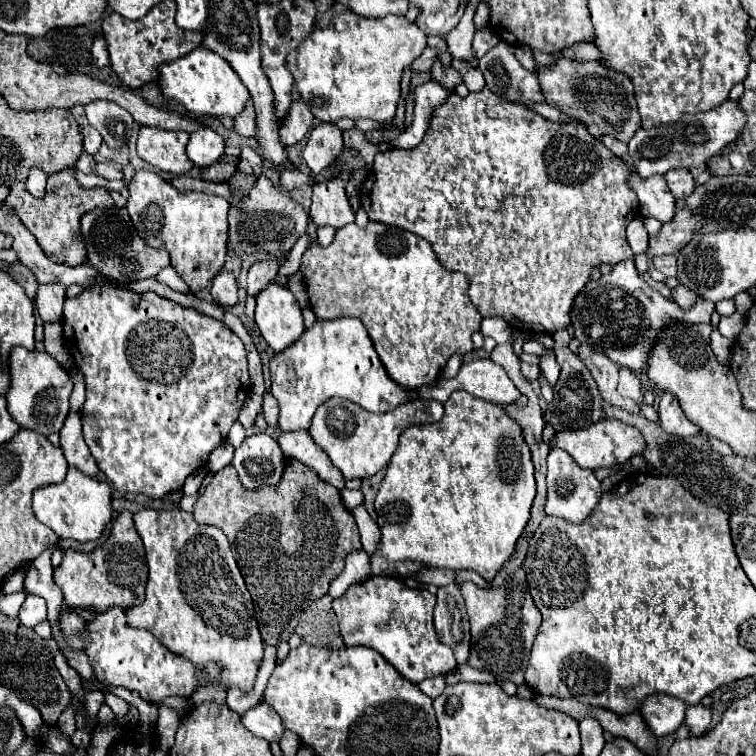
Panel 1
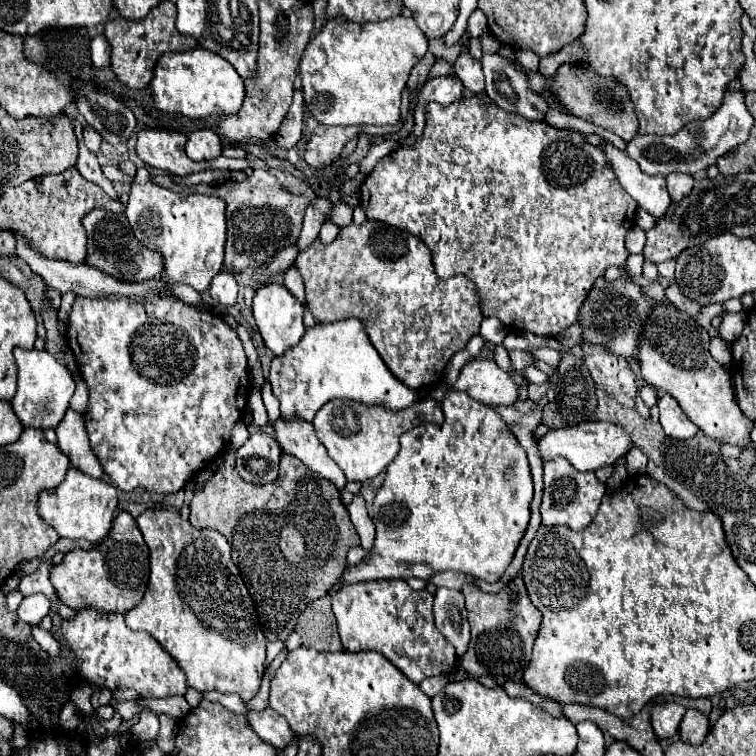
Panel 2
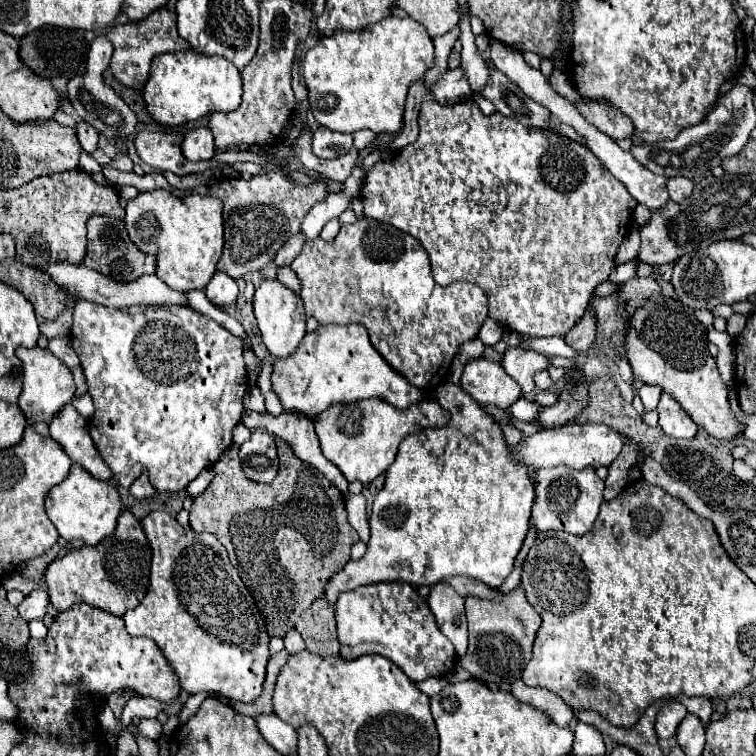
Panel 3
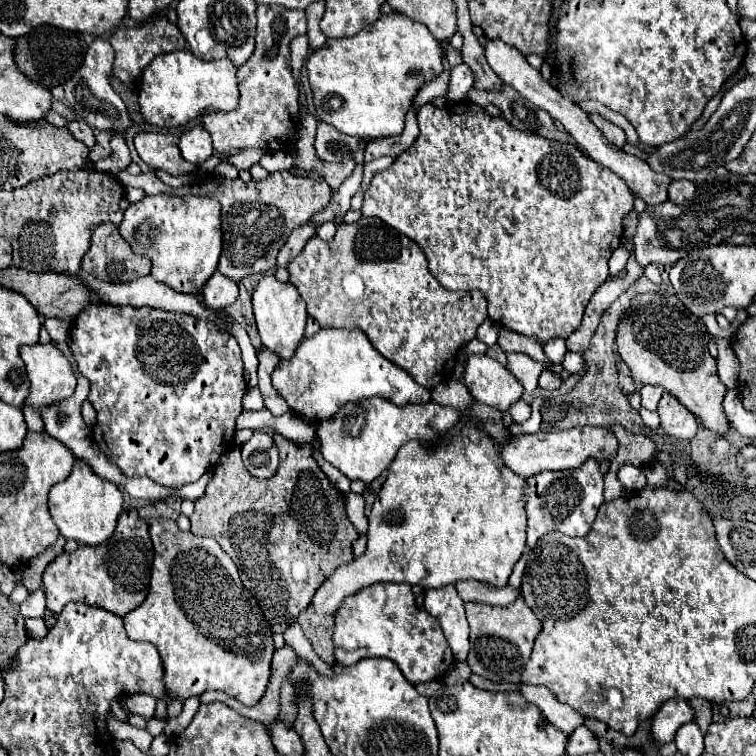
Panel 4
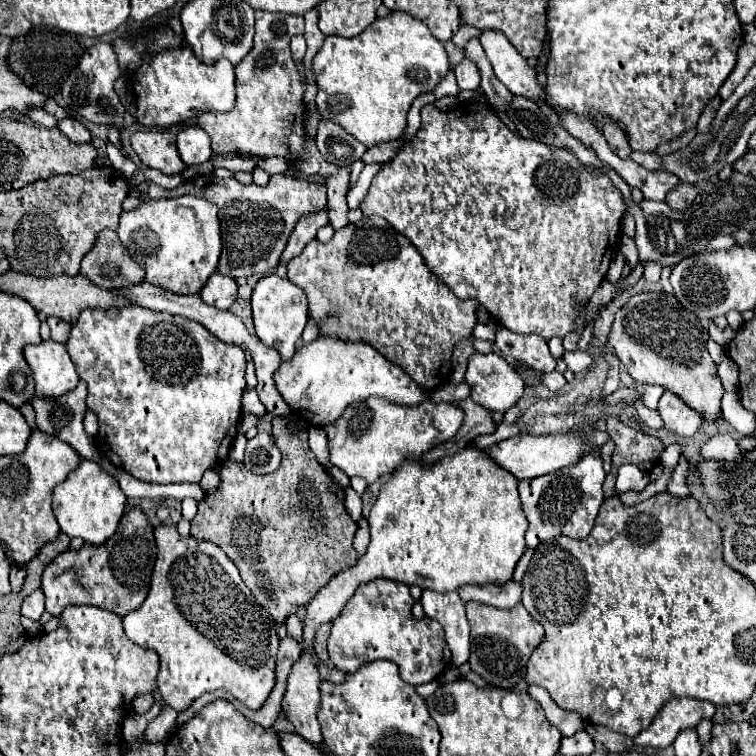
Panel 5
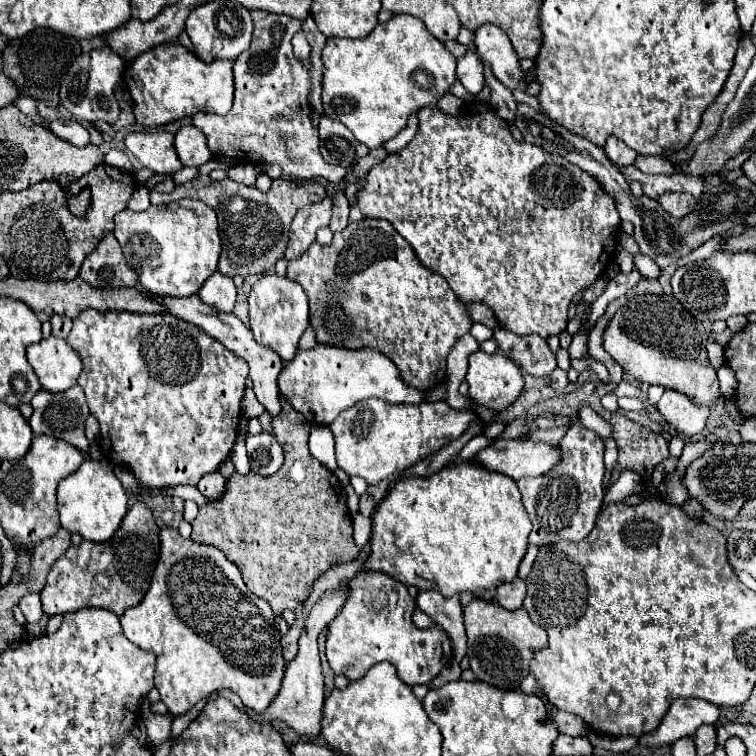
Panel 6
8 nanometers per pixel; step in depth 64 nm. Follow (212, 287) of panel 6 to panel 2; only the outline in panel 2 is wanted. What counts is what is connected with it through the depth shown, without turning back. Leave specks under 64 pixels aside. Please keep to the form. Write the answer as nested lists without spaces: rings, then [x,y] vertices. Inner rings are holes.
[[[218,272],[210,284],[210,296],[214,304],[220,306],[234,306],[238,298],[238,284],[234,274]]]

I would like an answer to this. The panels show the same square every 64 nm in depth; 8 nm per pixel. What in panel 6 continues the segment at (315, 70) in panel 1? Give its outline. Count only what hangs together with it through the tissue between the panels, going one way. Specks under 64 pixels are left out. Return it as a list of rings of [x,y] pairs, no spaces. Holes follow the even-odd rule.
[[[394,14],[388,22],[378,24],[370,32],[370,36],[366,36],[366,38],[356,38],[356,40],[352,40],[352,38],[328,38],[328,42],[326,42],[324,50],[322,50],[322,66],[324,66],[324,70],[322,70],[322,106],[324,106],[324,114],[330,116],[332,120],[342,122],[348,130],[352,130],[354,138],[358,142],[362,142],[364,146],[368,146],[368,148],[380,148],[384,142],[392,140],[400,130],[406,128],[408,116],[412,112],[416,112],[416,110],[420,110],[424,106],[430,106],[430,104],[438,104],[438,100],[448,92],[448,86],[452,86],[456,82],[456,58],[446,50],[446,46],[440,40],[436,40],[426,30],[426,26],[418,18],[414,18],[410,14]]]

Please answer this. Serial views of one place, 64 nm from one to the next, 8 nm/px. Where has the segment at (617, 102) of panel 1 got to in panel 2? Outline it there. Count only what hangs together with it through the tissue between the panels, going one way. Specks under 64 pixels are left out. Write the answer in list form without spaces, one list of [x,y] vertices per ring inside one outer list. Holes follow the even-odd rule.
[[[562,64],[554,76],[548,80],[550,92],[562,100],[562,108],[570,114],[590,120],[596,126],[604,126],[618,134],[624,142],[630,142],[638,134],[638,118],[634,112],[634,104],[630,104],[630,96],[626,86],[618,84],[618,80],[610,80],[608,76],[598,76],[592,68],[584,68],[580,64]]]

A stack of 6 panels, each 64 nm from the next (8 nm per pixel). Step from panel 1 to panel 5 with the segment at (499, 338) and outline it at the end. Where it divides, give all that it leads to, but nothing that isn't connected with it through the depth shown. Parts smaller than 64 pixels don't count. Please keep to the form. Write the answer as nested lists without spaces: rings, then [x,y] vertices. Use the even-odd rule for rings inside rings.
[[[490,320],[488,324],[478,324],[474,328],[474,338],[480,338],[480,340],[488,340],[488,342],[494,342],[494,332],[496,332],[496,324],[494,320]]]

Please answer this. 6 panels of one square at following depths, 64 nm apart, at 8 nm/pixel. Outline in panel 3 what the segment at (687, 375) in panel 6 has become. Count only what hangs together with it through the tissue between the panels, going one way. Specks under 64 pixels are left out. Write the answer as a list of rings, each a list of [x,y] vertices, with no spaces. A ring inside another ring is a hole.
[[[664,296],[648,300],[632,316],[630,330],[624,338],[624,350],[634,370],[634,378],[642,384],[660,386],[710,436],[716,440],[736,440],[742,436],[744,424],[738,422],[730,408],[730,386],[720,378],[716,360],[708,352],[706,328],[678,300]]]

